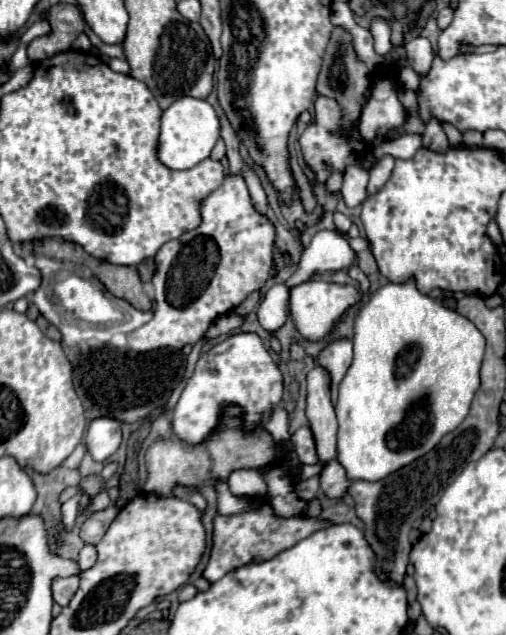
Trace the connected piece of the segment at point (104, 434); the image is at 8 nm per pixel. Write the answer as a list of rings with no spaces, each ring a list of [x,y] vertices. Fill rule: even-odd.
[[[110,417],[94,419],[86,429],[86,449],[94,461],[106,461],[120,445],[120,421]]]

